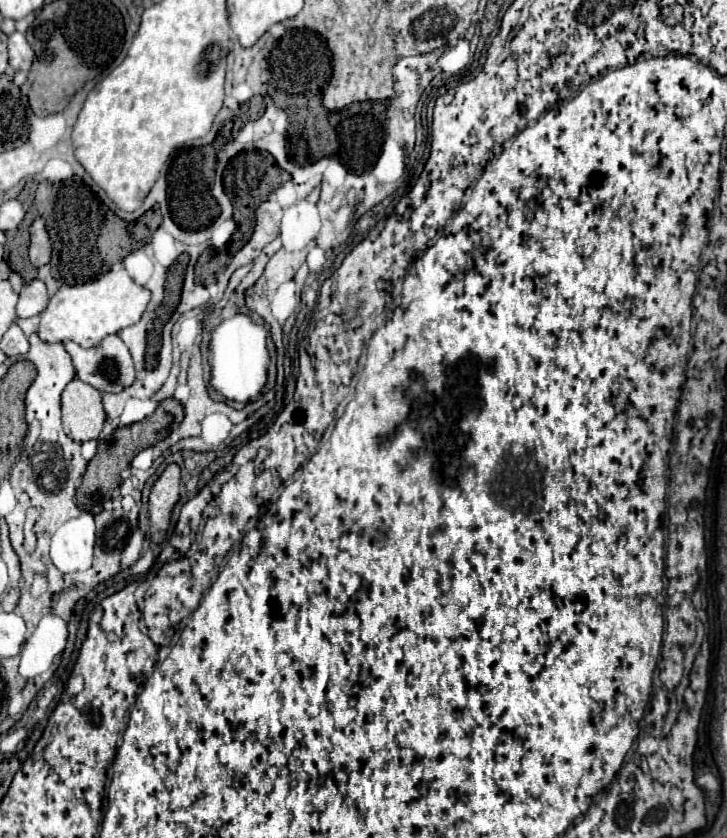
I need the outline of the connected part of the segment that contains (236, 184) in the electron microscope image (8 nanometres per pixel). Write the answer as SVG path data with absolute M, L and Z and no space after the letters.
M246 150L246 152L240 152L238 156L234 156L230 160L230 164L226 166L224 170L224 190L226 190L226 196L232 200L234 204L234 220L238 224L232 240L230 240L230 252L238 252L252 236L254 232L254 226L256 226L256 216L252 210L256 210L266 198L268 194L272 192L270 188L274 186L282 186L290 176L276 166L274 158L268 154L268 152L262 152L262 150Z

